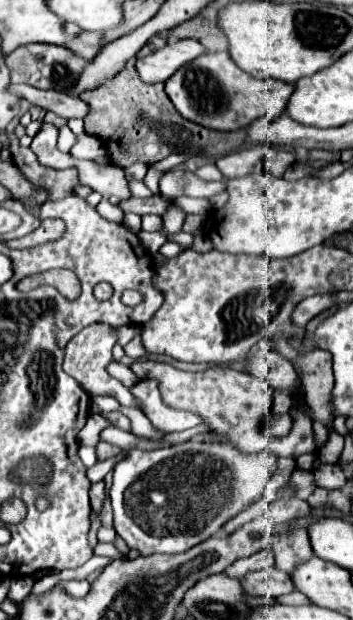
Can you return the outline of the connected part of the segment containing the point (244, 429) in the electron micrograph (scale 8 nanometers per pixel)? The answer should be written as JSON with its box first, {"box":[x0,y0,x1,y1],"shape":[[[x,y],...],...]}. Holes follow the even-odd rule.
{"box":[131,361,315,457],"shape":[[[135,361],[131,365],[131,371],[139,379],[155,379],[159,383],[159,391],[163,397],[163,403],[181,409],[191,411],[203,419],[203,425],[207,427],[207,433],[215,433],[231,441],[233,447],[237,447],[243,453],[257,453],[271,449],[279,457],[299,457],[303,453],[315,453],[315,441],[313,441],[313,429],[309,415],[296,407],[292,407],[289,414],[293,418],[293,427],[287,437],[269,437],[261,429],[261,419],[265,411],[269,409],[273,401],[273,389],[265,379],[259,379],[251,373],[229,369],[229,367],[211,367],[205,371],[179,371],[167,363],[157,361]],[[211,369],[215,369],[215,377],[211,383]]]}

